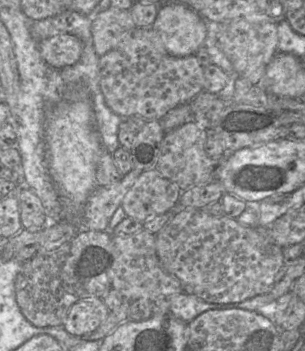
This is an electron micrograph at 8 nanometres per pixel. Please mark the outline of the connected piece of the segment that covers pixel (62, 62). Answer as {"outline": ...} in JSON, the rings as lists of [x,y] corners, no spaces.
{"outline":[[[60,34],[38,43],[43,61],[50,67],[60,70],[75,64],[81,57],[83,44],[70,34]]]}

